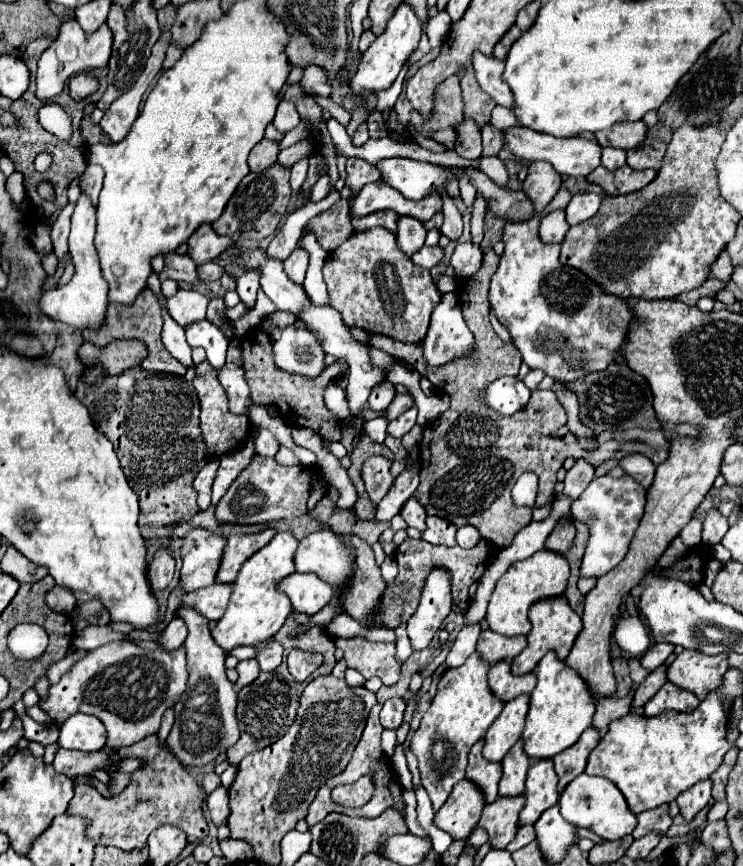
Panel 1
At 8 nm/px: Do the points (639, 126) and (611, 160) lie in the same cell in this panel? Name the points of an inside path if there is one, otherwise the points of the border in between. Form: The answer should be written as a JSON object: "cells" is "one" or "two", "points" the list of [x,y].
{"cells":"two","points":[[602,147],[611,146],[614,148],[627,150],[628,152]]}

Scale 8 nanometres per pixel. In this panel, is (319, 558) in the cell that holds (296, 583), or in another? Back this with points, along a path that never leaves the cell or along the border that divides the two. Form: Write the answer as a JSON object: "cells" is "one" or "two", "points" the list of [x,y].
{"cells":"two","points":[[296,571],[314,573],[332,587],[333,596],[331,600],[312,617]]}

